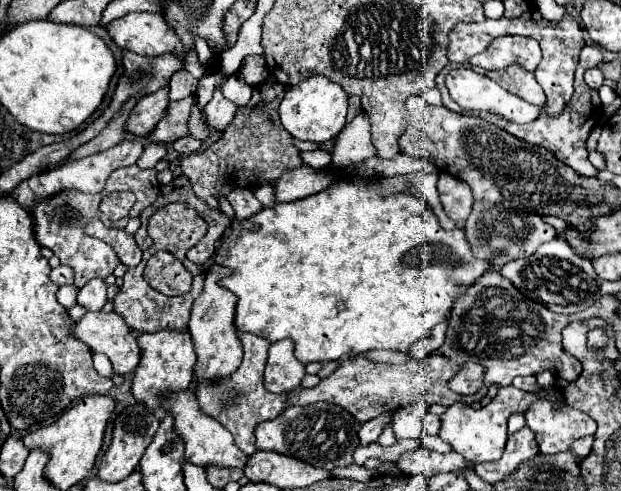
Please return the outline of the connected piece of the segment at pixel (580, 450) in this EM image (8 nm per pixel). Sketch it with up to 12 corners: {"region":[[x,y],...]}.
{"region":[[592,436],[572,442],[570,452],[582,460],[590,454]]}

